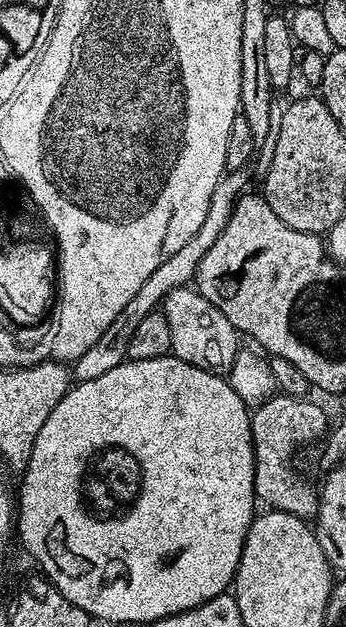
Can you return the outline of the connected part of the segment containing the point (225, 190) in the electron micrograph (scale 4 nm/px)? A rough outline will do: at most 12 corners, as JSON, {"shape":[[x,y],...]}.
{"shape":[[248,167],[217,181],[197,234],[168,255],[116,323],[72,362],[75,382],[127,360],[136,326],[197,278],[247,192]]}

